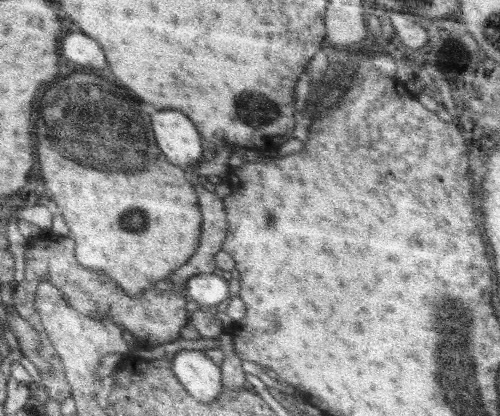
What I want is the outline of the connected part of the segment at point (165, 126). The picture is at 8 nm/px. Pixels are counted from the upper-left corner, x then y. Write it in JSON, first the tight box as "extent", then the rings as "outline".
{"extent":[152,109,202,165],"outline":[[[174,109],[158,111],[152,115],[156,143],[172,165],[188,165],[202,156],[200,135],[192,121]]]}

